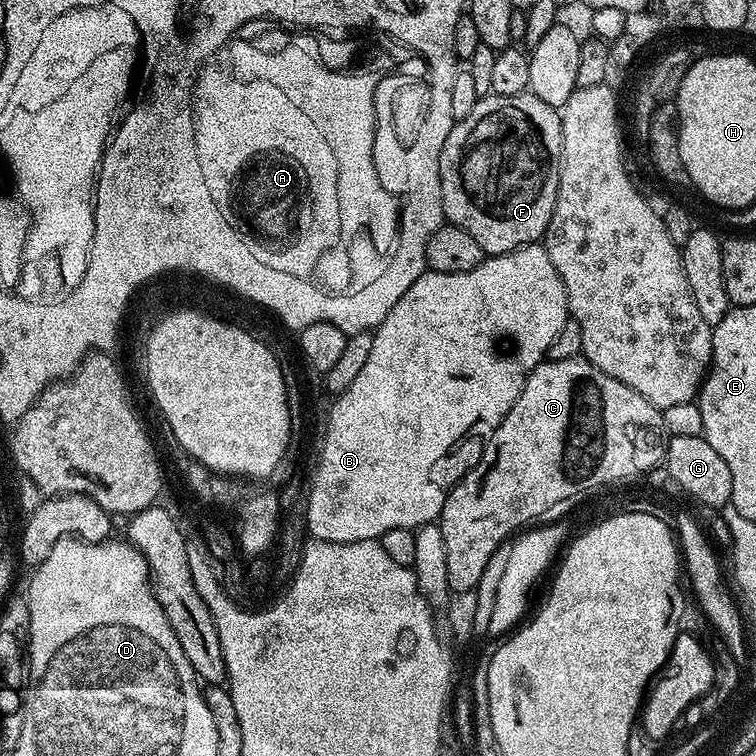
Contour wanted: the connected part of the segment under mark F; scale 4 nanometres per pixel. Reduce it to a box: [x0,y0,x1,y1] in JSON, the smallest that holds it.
[440,94,562,256]

